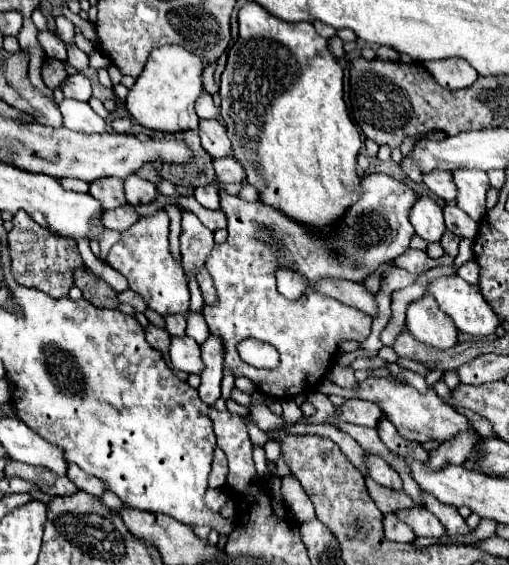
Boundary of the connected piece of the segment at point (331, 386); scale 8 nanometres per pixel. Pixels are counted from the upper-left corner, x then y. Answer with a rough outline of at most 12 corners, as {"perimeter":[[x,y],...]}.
{"perimeter":[[370,377],[355,390],[324,379],[327,396],[374,401],[416,443],[470,431],[432,389]]}

